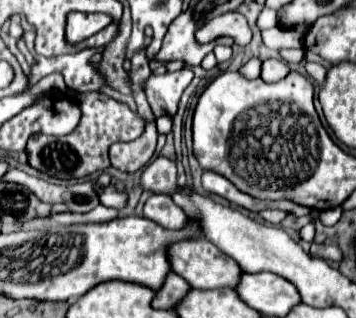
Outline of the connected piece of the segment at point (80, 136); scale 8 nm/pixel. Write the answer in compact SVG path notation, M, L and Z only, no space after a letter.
M100 91L82 93L74 97L80 111L82 121L74 129L74 133L66 137L50 137L50 135L34 135L26 145L26 155L30 167L48 173L50 177L58 179L72 179L72 177L86 177L96 171L104 171L110 167L108 161L108 147L116 141L134 141L144 133L146 121L134 113L128 105L114 101Z

